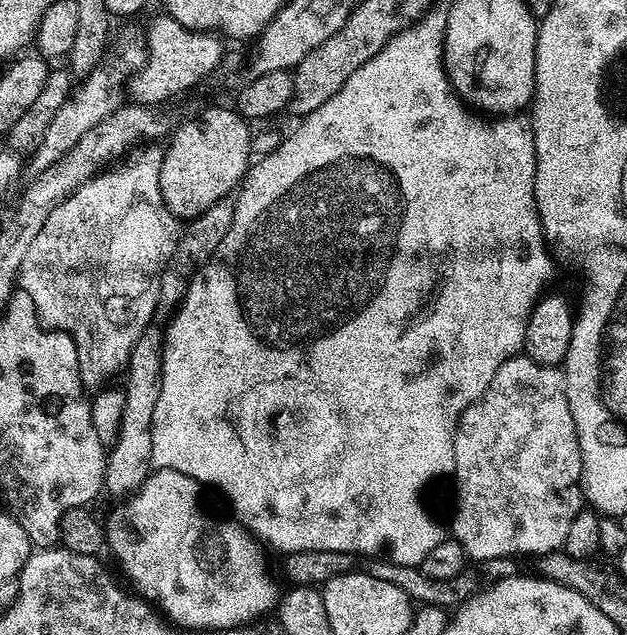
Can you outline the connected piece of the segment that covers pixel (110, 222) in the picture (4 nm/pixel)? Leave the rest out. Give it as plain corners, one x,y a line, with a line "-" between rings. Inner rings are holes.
161,148
146,149
135,161
127,160
122,163
127,163
127,165
122,165
119,169
114,169
115,167
107,168
105,171
91,177
90,180
85,181
80,188
75,189
70,196
65,197
55,207
52,215
48,215
48,219
44,219
44,227
40,227
36,240
28,246
28,252
24,254
24,260
20,263
20,271
16,282
17,288
19,290
23,289
30,296
28,298
29,304
32,306
39,322
45,328
59,329
61,333
67,333
74,340
78,366
80,367
80,379
83,386
90,391
101,390
107,383
113,382
110,380
118,372
121,374
127,368
133,347
151,328
150,320
153,319
154,312
160,309
159,297
161,295
162,272
167,268
168,258
172,253
169,229
172,214
170,208
164,203
164,195
161,191
162,154
163,150

